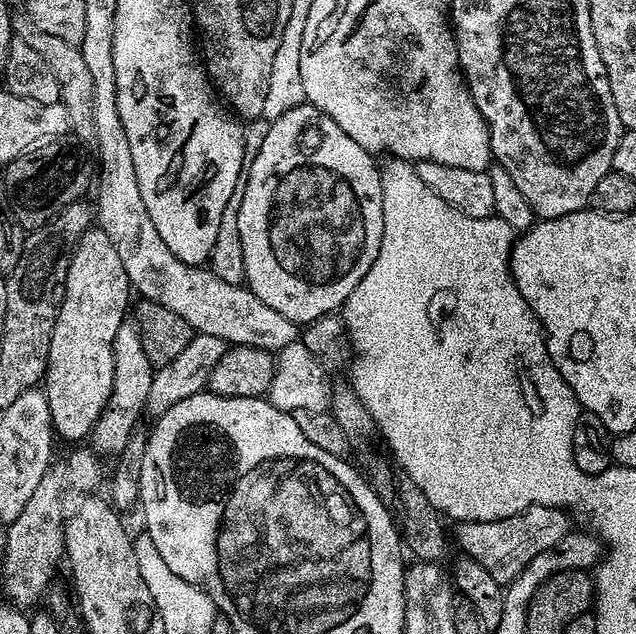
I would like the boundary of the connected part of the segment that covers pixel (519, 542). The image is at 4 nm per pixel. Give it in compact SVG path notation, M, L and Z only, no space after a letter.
M531 505L521 513L509 513L506 519L497 521L465 521L457 524L456 545L465 557L474 559L483 570L500 585L513 581L538 555L538 551L546 551L558 543L570 531L569 514L562 509L552 509L549 505Z

